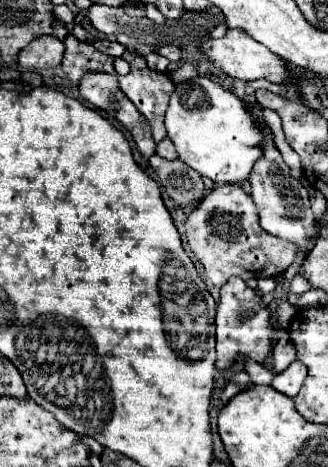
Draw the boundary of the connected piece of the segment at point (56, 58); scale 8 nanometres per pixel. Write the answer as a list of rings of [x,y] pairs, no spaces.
[[[39,36],[29,46],[19,52],[19,66],[23,68],[35,68],[35,70],[45,70],[45,68],[57,68],[63,60],[65,46],[59,38],[55,36]]]

